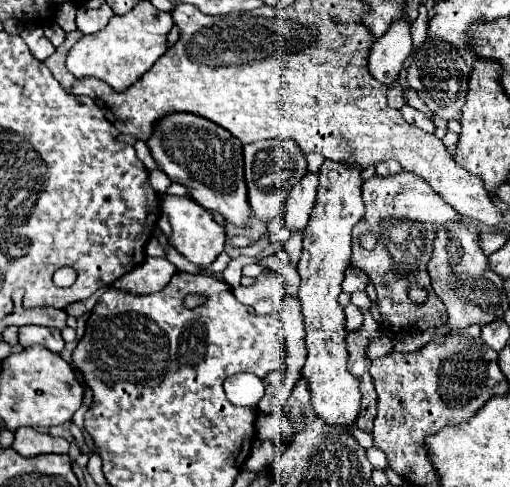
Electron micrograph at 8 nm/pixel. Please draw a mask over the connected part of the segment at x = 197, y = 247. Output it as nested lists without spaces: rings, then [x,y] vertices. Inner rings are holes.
[[[163,194],[161,196],[161,212],[169,216],[169,222],[173,228],[173,236],[171,236],[169,244],[175,246],[189,262],[197,264],[199,268],[205,268],[207,264],[211,264],[217,258],[217,254],[223,252],[225,228],[213,220],[211,212],[207,212],[203,206],[193,202],[193,198]]]

